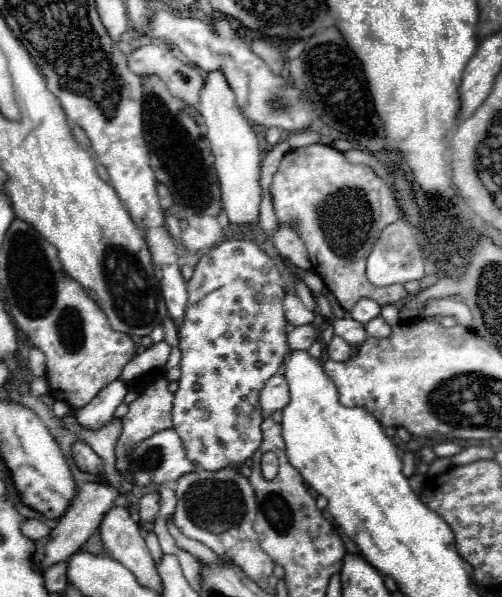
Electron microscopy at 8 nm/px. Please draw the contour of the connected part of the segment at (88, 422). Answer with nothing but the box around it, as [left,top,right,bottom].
[75,378,129,428]

